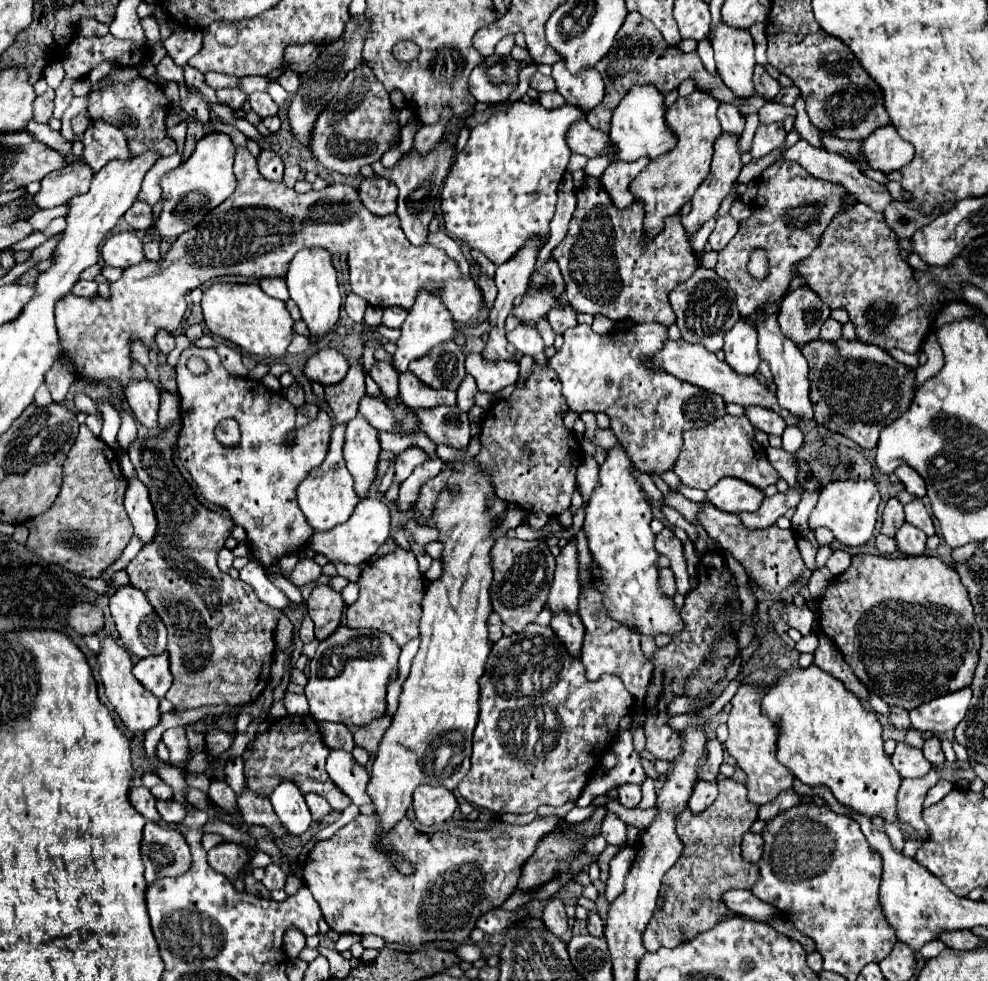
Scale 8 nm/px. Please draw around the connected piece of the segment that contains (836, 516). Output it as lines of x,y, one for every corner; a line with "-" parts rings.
836,480
836,482
830,482
820,490
818,504
808,518
808,528
816,530
820,526
826,526
828,530
832,530
834,538
846,546
866,544
874,532
874,526
876,526
878,502
880,502
880,494
878,494
878,488
872,480

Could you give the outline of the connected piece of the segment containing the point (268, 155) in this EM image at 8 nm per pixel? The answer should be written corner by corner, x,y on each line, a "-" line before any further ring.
262,150
260,152
260,156
258,156
258,170
270,182
280,182
282,176
284,176
284,164
282,164
280,156
274,154
272,150

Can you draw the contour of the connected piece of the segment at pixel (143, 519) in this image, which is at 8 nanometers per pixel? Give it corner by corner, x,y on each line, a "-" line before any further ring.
140,480
128,482
128,490
124,496
124,506
134,526
134,534
140,538
142,544
150,544
156,536
156,514
154,506
148,496
148,488

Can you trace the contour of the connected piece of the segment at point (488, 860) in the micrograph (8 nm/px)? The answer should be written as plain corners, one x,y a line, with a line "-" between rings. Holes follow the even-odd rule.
360,814
356,820
342,826
332,838
316,842
316,846
308,852
302,866
302,882
320,904
326,924
338,934
376,934
390,944
424,944
434,940
454,940
462,944
474,930
478,916
486,914
492,908
498,908
516,890
524,862
534,854
538,842
558,828
560,818
538,816
530,824
504,824
496,820
486,830
452,826
449,832
444,830
426,834
418,832
412,820
404,816
394,828
386,832
386,836
380,836
378,824
380,818
376,814
-
374,840
380,840
382,846
396,852
402,860
408,860
414,866
414,872
410,876
398,872
390,856
386,856
386,852
378,848

